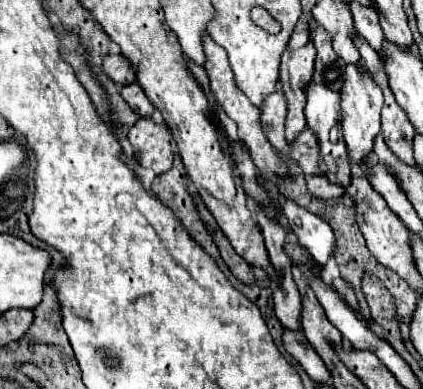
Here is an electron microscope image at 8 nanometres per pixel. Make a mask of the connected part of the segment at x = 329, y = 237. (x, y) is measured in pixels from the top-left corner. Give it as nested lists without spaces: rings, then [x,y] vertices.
[[[286,201],[282,211],[288,225],[296,233],[298,243],[308,249],[318,265],[326,265],[336,251],[336,237],[330,225],[326,225],[320,217],[314,217],[314,213],[306,213],[306,209],[300,209],[294,201]]]

